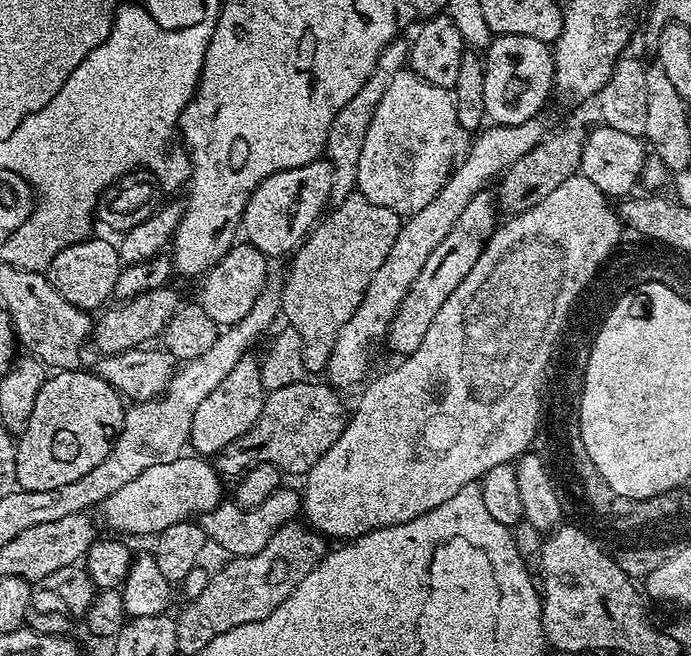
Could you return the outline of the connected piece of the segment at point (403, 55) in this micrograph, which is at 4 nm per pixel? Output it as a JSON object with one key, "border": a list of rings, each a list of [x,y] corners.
{"border":[[[397,38],[392,43],[387,44],[381,50],[378,62],[374,66],[370,78],[366,78],[362,90],[358,90],[358,94],[354,94],[354,98],[350,98],[350,102],[346,102],[346,106],[342,106],[342,110],[338,110],[338,114],[330,126],[326,159],[332,165],[331,203],[333,205],[340,204],[357,191],[356,167],[358,166],[358,158],[362,158],[362,146],[366,142],[370,118],[374,118],[374,110],[378,110],[378,102],[382,102],[382,94],[386,94],[394,74],[405,71],[409,47],[409,41],[403,40],[403,38]]]}

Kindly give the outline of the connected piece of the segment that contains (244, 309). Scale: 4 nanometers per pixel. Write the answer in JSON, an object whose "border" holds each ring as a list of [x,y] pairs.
{"border":[[[237,243],[203,277],[204,285],[201,286],[200,296],[198,296],[202,310],[206,310],[210,318],[214,318],[217,326],[242,322],[242,318],[250,314],[254,302],[258,302],[258,294],[262,294],[262,290],[270,283],[268,264],[270,264],[269,257],[259,252],[253,244]]]}

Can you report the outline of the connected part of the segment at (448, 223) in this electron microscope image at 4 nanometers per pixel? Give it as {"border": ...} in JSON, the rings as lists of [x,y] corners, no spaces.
{"border":[[[534,119],[518,126],[497,124],[485,127],[473,139],[477,140],[473,142],[472,149],[465,154],[464,161],[462,156],[459,163],[453,167],[438,195],[427,206],[422,206],[422,210],[418,210],[401,223],[398,239],[394,242],[386,262],[382,262],[382,266],[378,266],[378,271],[374,273],[374,278],[370,278],[370,286],[366,286],[366,294],[362,302],[358,302],[354,318],[350,318],[350,322],[346,322],[342,330],[338,330],[338,338],[334,342],[334,350],[330,354],[330,362],[326,369],[327,383],[333,388],[345,390],[344,388],[352,388],[355,384],[365,383],[376,343],[379,340],[381,343],[387,337],[394,314],[398,314],[406,294],[410,294],[410,286],[414,286],[414,278],[422,274],[422,266],[426,266],[430,254],[434,254],[434,250],[438,250],[438,245],[446,239],[446,234],[454,230],[454,222],[458,222],[462,210],[470,206],[470,198],[485,191],[492,179],[493,183],[507,168],[514,166],[514,162],[518,162],[522,154],[530,154],[530,150],[534,150],[534,146],[538,146],[538,142],[544,139],[546,129],[540,123],[539,119]]]}

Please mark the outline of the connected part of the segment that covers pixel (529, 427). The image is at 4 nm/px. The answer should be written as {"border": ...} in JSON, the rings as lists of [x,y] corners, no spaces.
{"border":[[[579,174],[566,178],[558,190],[542,198],[538,206],[520,213],[518,216],[505,219],[499,225],[497,232],[492,236],[487,247],[474,264],[474,270],[466,274],[466,278],[446,298],[442,310],[434,314],[434,322],[430,322],[430,330],[426,330],[426,338],[422,338],[422,346],[414,350],[409,356],[403,357],[399,361],[393,372],[384,372],[377,380],[367,381],[364,393],[360,396],[360,401],[356,404],[356,409],[351,409],[348,417],[348,425],[342,430],[338,442],[318,458],[318,462],[306,473],[308,480],[302,487],[302,516],[305,521],[315,531],[325,538],[331,538],[336,542],[347,542],[357,540],[358,537],[366,535],[386,526],[394,526],[402,522],[410,522],[454,498],[458,490],[467,484],[475,484],[494,466],[511,464],[518,460],[521,448],[531,440],[534,434],[536,423],[536,388],[542,387],[542,370],[546,362],[550,362],[550,349],[552,349],[552,339],[558,338],[560,319],[568,312],[568,304],[576,297],[576,292],[581,292],[585,280],[596,268],[596,260],[612,248],[612,243],[616,241],[616,220],[612,211],[612,204],[609,197],[605,196],[590,178]]]}

